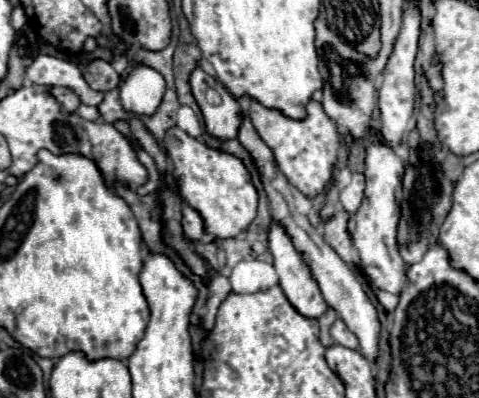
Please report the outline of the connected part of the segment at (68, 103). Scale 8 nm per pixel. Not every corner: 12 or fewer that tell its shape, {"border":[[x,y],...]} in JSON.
{"border":[[53,87],[67,113],[77,111],[81,99],[73,89]]}

